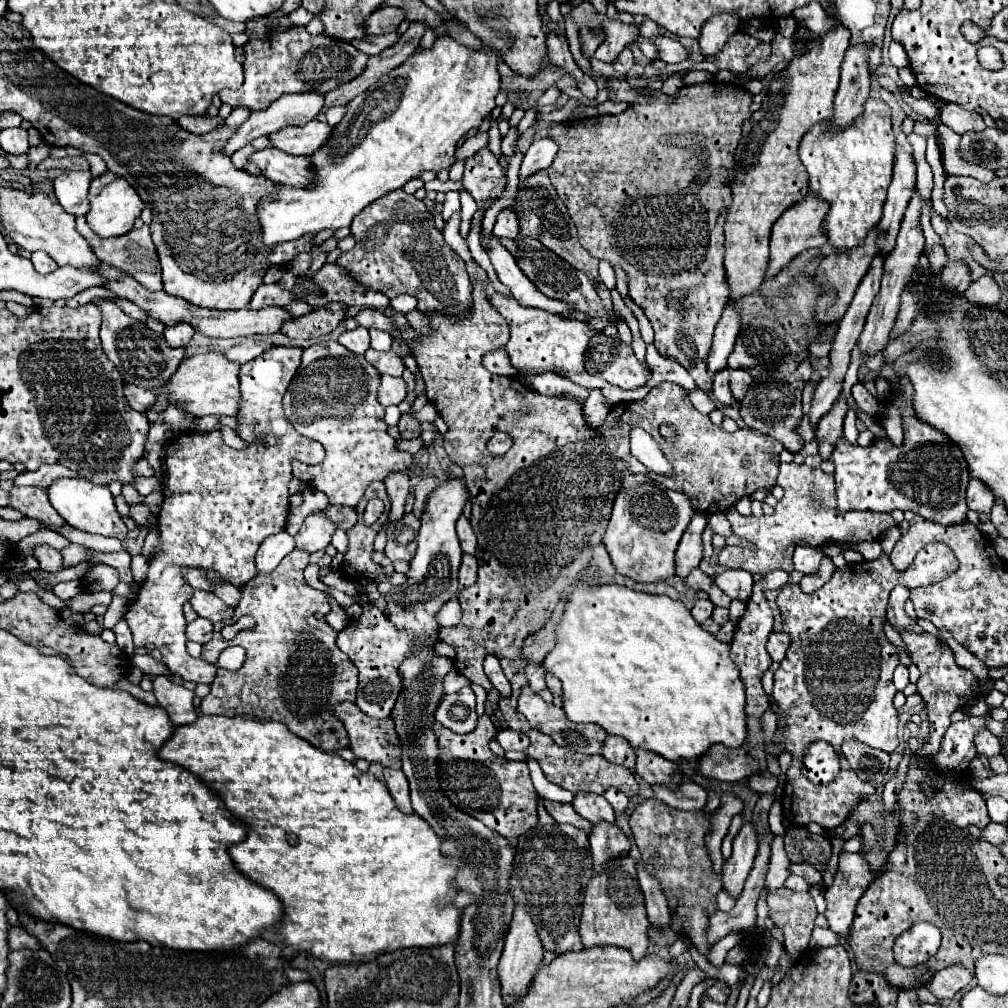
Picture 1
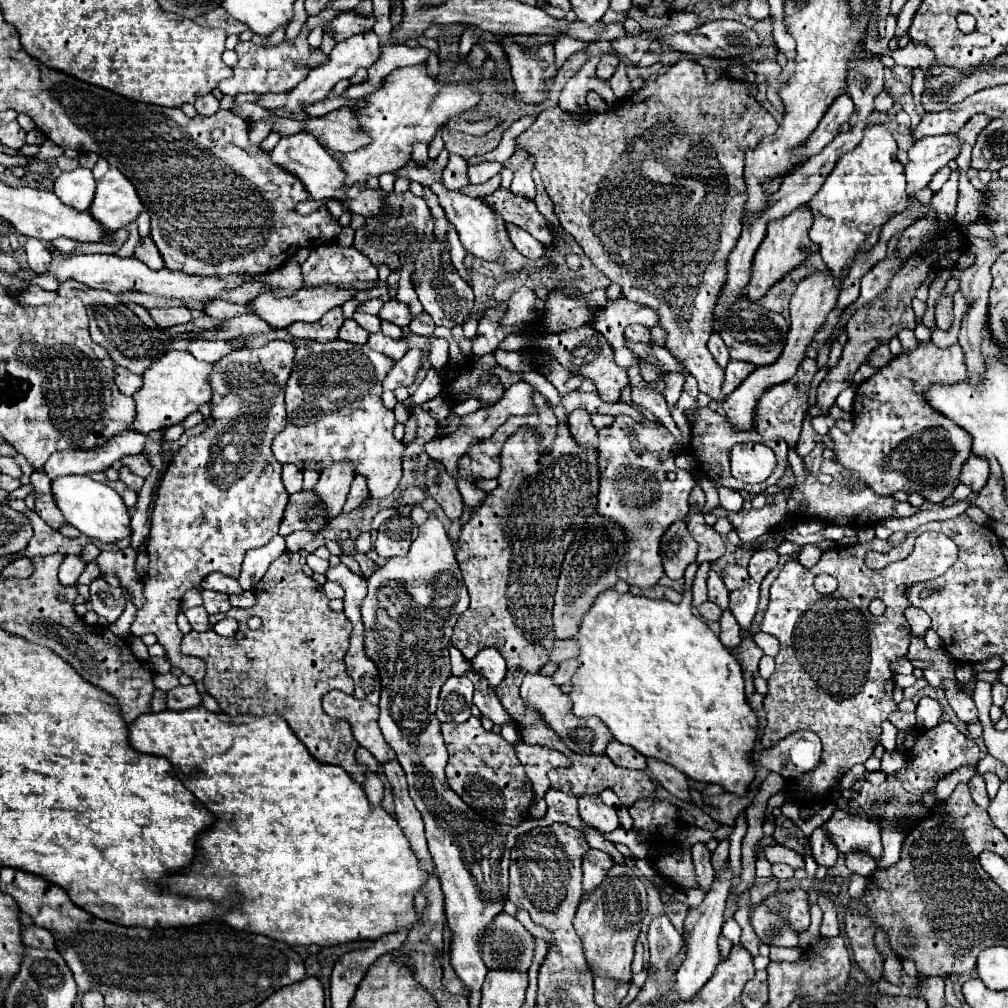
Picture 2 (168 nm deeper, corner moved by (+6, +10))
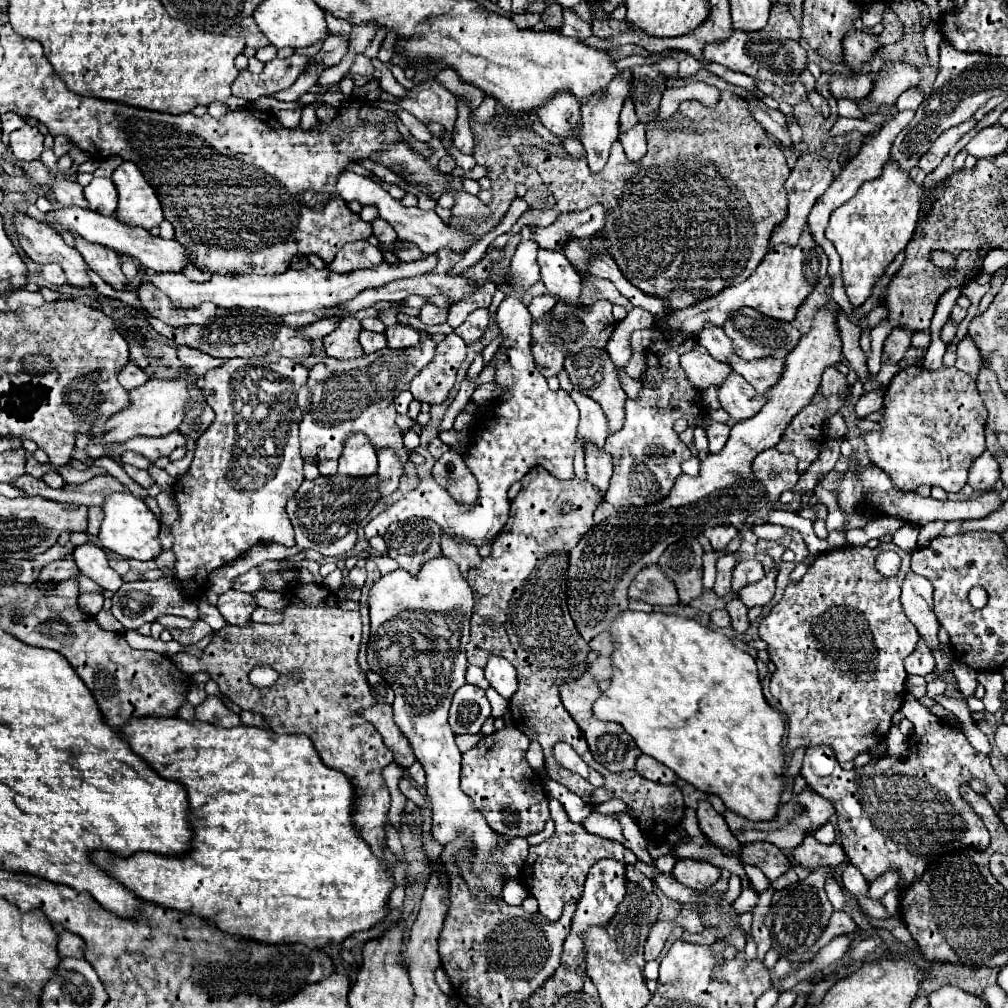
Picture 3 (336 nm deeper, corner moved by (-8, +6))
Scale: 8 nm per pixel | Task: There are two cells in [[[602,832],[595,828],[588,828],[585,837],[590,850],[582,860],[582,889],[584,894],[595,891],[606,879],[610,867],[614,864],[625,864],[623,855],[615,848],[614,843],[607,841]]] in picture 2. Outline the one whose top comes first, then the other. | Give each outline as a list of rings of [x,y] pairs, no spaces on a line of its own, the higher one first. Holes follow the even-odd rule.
[[[589,827],[586,830],[584,834],[587,838],[587,842],[589,842],[590,848],[595,848],[607,853],[614,860],[614,864],[625,864],[626,857],[621,855],[621,853],[615,848],[614,843],[609,842],[609,840],[607,841],[601,833],[602,832],[597,832],[597,829],[595,828]]]
[[[590,848],[582,860],[582,889],[584,894],[595,891],[606,879],[614,860],[601,850]]]

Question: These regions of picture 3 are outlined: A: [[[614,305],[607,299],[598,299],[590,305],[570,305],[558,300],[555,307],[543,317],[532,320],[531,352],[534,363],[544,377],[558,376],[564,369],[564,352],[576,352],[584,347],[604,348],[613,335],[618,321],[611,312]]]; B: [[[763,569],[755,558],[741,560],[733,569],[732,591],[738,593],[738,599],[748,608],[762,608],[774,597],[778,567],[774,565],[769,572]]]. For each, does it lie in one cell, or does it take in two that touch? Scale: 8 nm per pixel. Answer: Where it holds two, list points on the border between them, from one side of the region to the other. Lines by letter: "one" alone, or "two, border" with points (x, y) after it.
A: one
B: two, border (766, 572), (758, 581), (745, 585), (737, 592)

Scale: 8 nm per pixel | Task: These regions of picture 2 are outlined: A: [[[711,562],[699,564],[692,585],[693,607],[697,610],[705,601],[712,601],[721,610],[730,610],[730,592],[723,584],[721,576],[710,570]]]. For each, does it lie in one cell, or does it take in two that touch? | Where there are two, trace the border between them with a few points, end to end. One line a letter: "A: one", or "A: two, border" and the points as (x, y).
A: two, border (710, 570), (706, 579), (708, 600)

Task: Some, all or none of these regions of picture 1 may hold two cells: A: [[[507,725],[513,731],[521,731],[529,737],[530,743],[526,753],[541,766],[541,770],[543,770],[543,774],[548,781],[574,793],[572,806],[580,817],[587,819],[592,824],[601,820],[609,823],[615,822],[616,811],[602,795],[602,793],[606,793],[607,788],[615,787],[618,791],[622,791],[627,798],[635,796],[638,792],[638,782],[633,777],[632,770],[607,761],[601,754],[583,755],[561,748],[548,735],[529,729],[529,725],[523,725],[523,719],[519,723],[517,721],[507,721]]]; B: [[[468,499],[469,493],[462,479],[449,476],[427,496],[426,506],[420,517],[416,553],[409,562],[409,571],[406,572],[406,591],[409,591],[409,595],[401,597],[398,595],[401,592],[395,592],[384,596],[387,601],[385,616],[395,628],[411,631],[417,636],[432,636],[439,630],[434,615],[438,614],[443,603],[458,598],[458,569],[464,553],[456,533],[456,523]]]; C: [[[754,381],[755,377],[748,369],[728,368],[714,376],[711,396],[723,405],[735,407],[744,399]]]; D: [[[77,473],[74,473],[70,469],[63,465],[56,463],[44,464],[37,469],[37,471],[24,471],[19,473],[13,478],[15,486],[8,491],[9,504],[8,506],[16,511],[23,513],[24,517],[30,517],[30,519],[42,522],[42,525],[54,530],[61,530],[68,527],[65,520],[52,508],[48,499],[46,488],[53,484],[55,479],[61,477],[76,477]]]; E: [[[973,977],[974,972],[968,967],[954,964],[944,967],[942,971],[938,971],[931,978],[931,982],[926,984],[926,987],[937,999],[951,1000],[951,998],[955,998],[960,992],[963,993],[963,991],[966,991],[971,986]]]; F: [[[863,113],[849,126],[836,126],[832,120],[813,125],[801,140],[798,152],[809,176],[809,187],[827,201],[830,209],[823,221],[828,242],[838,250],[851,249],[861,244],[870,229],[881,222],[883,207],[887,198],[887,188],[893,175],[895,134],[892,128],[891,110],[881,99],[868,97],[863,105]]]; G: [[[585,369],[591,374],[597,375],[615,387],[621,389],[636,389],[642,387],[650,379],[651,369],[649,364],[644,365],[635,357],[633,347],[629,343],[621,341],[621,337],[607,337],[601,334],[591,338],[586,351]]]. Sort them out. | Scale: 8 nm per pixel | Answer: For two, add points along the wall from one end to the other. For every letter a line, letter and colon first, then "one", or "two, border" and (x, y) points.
A: two, border (574, 794), (577, 791), (590, 791), (601, 794)
B: one
C: two, border (728, 369), (730, 393), (737, 402)
D: two, border (15, 486), (30, 485), (45, 489)
E: one
F: one
G: one

